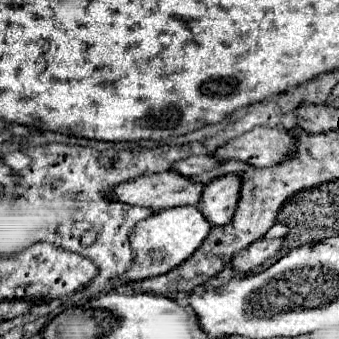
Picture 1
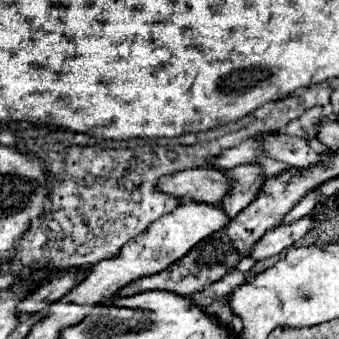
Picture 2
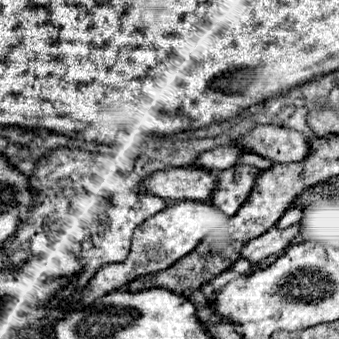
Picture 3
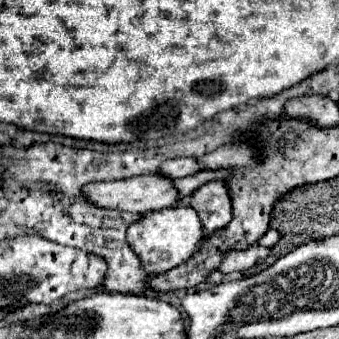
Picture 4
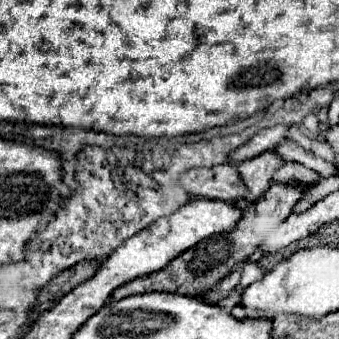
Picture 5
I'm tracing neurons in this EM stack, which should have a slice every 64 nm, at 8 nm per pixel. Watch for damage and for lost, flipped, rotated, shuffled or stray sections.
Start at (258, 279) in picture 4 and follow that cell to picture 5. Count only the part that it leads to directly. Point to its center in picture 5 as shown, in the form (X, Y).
(313, 283)

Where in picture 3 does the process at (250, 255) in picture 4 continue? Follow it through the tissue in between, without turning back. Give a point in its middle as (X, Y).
(274, 242)

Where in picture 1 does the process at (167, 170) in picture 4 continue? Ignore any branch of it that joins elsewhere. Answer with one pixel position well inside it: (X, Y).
(193, 166)

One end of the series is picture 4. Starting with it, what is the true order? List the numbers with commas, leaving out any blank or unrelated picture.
4, 1, 3, 2, 5

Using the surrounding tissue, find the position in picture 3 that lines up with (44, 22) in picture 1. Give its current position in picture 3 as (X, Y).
(42, 25)

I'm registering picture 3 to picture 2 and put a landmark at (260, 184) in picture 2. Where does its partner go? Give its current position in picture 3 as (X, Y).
(262, 181)

